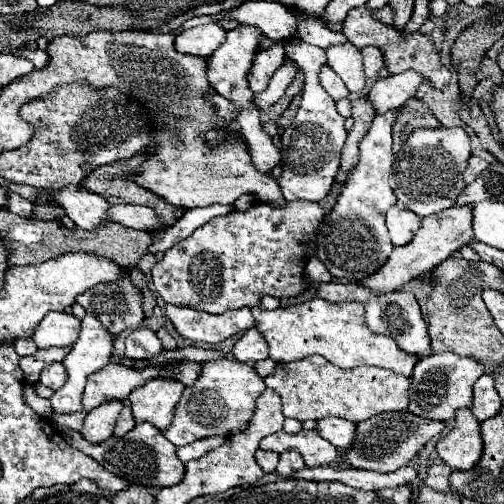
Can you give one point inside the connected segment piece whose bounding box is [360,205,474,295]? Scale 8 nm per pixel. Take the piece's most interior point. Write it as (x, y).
(441, 235)

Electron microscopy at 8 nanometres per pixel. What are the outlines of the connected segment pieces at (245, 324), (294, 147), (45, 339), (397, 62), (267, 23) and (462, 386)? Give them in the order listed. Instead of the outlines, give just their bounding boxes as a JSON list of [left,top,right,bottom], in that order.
[[166,305,254,343],[278,39,346,201],[34,313,80,349],[342,5,450,87],[172,1,298,41],[410,351,484,421]]

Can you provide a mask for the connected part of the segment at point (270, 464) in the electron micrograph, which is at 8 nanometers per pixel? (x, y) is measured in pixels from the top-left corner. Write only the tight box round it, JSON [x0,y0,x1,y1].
[256,449,280,473]

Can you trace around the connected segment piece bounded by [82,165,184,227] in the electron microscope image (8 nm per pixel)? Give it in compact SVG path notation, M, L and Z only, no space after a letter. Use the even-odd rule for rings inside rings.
M98 165L90 175L82 179L84 187L92 193L102 195L110 205L148 205L152 207L166 223L166 227L174 225L174 221L184 213L182 207L174 207L168 201L152 195L150 191L130 183L122 177L122 173L114 171L112 165Z

